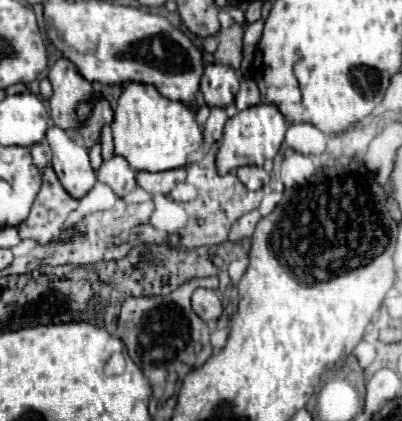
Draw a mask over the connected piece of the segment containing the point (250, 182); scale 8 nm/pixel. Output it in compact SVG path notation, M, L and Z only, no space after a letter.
M243 166L237 170L237 178L249 188L249 190L259 190L269 184L269 172L259 166Z

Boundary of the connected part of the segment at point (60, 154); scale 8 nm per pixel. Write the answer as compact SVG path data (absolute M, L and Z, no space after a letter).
M57 126L47 130L47 142L53 150L53 170L57 168L59 182L73 198L83 198L97 182L87 150Z

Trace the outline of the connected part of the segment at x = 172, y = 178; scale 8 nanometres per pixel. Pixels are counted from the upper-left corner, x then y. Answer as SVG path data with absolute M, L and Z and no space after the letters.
M173 168L163 172L139 172L137 184L149 194L169 194L179 182L185 180L185 168Z

